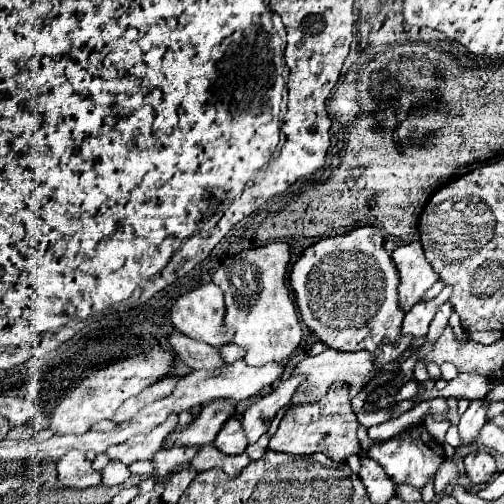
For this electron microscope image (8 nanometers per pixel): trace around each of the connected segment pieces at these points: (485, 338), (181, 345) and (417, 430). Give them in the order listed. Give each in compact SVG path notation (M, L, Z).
M464 329L464 332L473 341L484 345L489 345L503 337L503 332L501 331L476 331L476 332L470 333Z
M178 331L170 335L170 345L176 351L176 355L192 369L206 369L214 371L224 365L224 359L216 347L210 347L202 341L194 341Z
M414 427L414 429L408 429L384 443L378 443L378 445L372 445L366 455L374 461L378 461L388 477L400 485L400 483L406 483L406 485L412 485L416 489L422 489L428 481L432 481L436 477L436 471L440 467L440 463L444 461L444 449L442 445L426 431L426 427Z

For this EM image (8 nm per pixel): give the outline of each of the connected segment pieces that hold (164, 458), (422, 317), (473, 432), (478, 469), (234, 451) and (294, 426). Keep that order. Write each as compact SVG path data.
M176 445L176 447L168 449L168 451L164 451L164 449L158 451L158 453L154 455L154 459L152 459L154 469L156 469L156 473L154 473L156 481L164 481L172 471L186 467L186 465L190 463L190 459L192 459L200 449L202 449L202 447L180 447L180 445Z
M444 287L442 293L440 293L436 299L428 301L428 303L424 303L424 301L416 303L416 305L410 309L410 313L406 313L406 321L402 323L402 335L424 337L424 335L428 333L428 325L430 325L434 313L438 311L438 307L440 307L442 303L448 301L448 297L450 297L450 287Z
M484 399L470 401L470 407L460 417L460 423L458 423L458 435L462 445L468 447L476 441L476 437L480 435L480 429L486 423L486 409L488 409L488 403Z
M472 451L464 457L464 475L470 479L472 485L484 485L496 473L496 463L492 455L484 451Z
M230 419L230 421L222 427L222 431L218 433L214 445L216 445L222 453L226 453L226 455L240 455L240 453L244 453L246 447L248 447L248 443L246 443L246 435L244 435L244 431L242 431L240 421L238 421L238 419Z
M338 381L330 385L328 393L320 401L290 405L280 421L276 435L270 439L268 449L292 455L314 455L320 451L326 453L336 463L346 463L350 455L358 455L362 451L356 437L358 427L360 423L350 405L350 387L348 383Z

